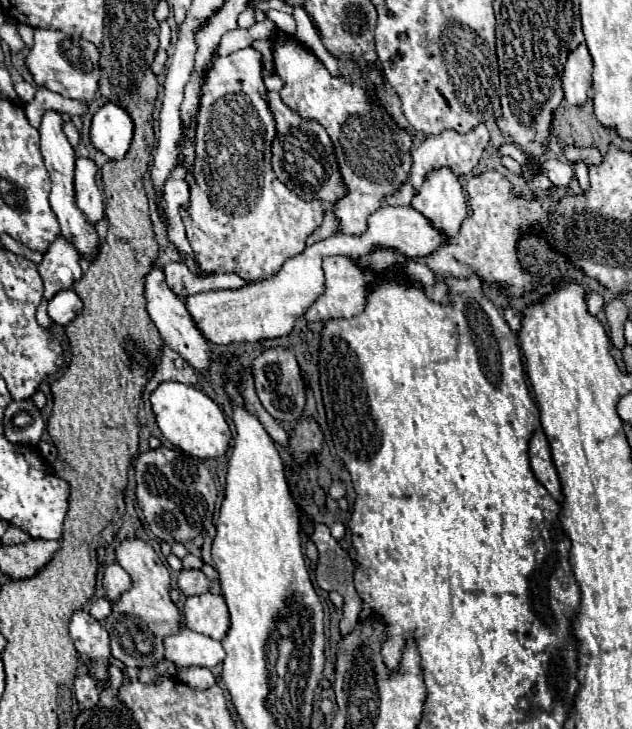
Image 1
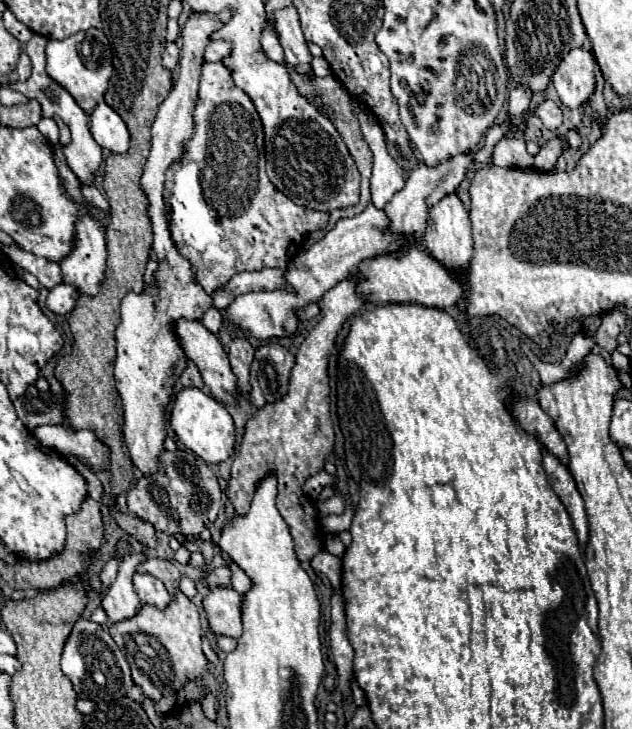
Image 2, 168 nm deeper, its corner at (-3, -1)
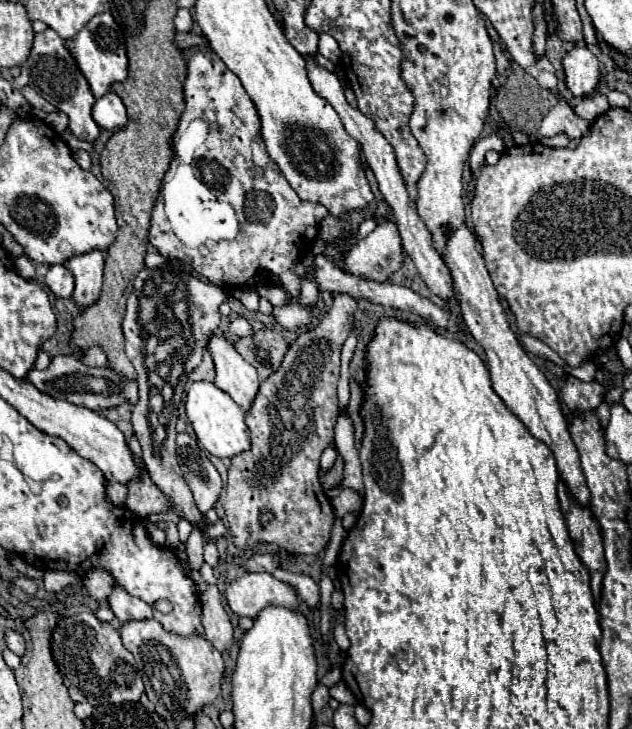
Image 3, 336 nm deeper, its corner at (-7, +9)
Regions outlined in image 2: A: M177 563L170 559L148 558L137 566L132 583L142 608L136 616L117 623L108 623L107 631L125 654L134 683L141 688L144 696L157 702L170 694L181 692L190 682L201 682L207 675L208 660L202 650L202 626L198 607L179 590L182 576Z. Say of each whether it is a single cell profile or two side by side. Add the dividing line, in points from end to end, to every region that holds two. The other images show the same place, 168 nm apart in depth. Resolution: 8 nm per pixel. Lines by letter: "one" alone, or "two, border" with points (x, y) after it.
A: two, border (136, 571), (158, 577), (170, 596), (170, 601), (163, 609), (150, 604), (142, 605)

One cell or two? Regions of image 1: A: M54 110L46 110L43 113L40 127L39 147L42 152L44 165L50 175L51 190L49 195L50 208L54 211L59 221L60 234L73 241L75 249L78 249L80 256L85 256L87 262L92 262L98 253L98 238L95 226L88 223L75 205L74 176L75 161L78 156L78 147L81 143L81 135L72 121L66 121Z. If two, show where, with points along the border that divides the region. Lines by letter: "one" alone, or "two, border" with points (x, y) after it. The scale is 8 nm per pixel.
A: two, border (64, 122), (62, 129), (65, 137), (76, 149)

